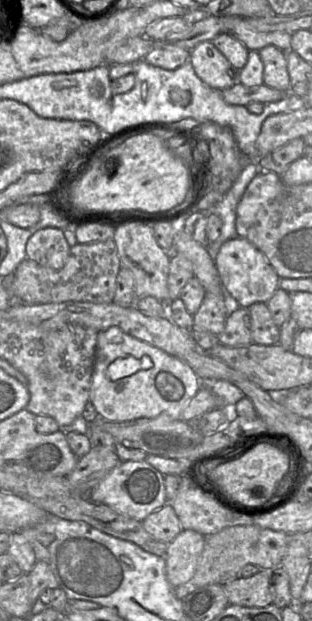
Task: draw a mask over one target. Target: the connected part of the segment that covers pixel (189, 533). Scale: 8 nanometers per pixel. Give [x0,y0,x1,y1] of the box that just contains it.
[166,530,205,588]

